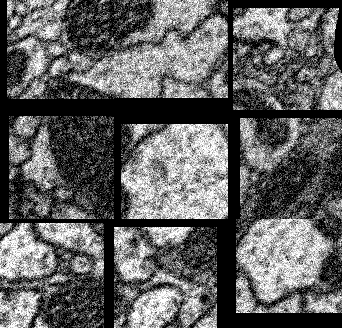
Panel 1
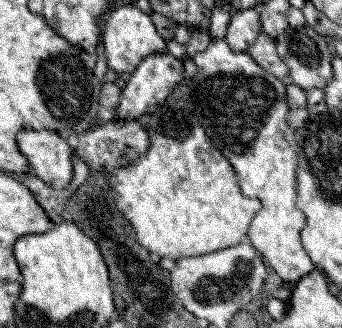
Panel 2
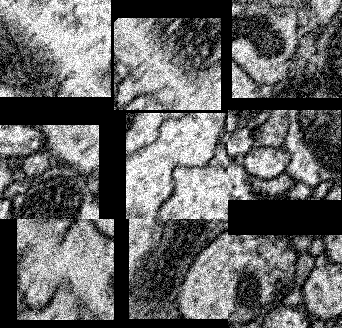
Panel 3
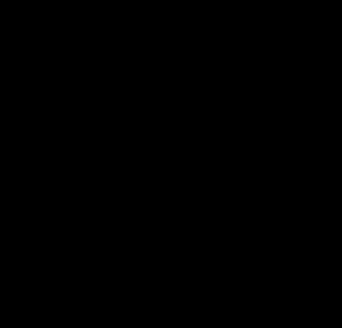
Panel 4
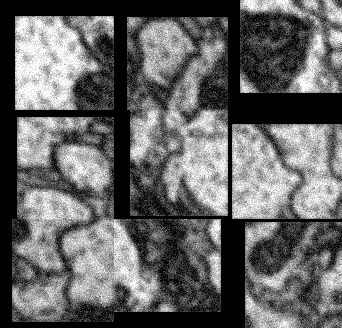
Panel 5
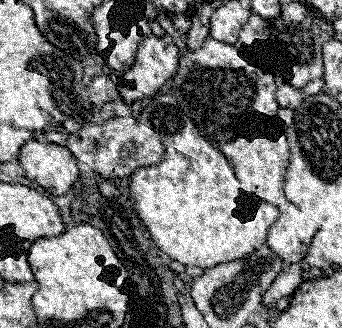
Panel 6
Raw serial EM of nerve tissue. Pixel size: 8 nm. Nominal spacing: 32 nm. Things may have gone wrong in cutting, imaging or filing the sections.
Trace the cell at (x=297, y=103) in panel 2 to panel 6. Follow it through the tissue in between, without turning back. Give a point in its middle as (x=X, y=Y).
(x=289, y=97)

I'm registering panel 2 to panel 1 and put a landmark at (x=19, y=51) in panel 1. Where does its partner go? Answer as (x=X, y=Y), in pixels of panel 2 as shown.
(x=319, y=61)

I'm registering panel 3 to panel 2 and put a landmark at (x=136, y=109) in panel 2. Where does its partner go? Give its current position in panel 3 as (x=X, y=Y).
(x=33, y=135)

